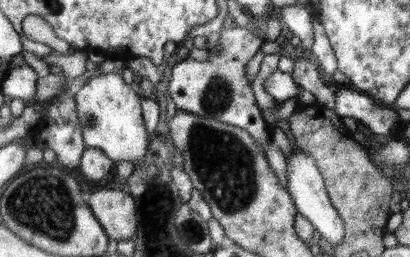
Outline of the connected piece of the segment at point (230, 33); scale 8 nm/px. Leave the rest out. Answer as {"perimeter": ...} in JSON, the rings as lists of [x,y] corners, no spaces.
{"perimeter":[[[222,27],[220,36],[225,48],[211,52],[208,59],[200,61],[190,57],[179,59],[172,69],[169,92],[177,108],[202,118],[214,119],[246,130],[262,149],[268,144],[272,129],[266,123],[257,105],[251,82],[246,76],[246,64],[262,48],[265,41],[246,27]]]}

